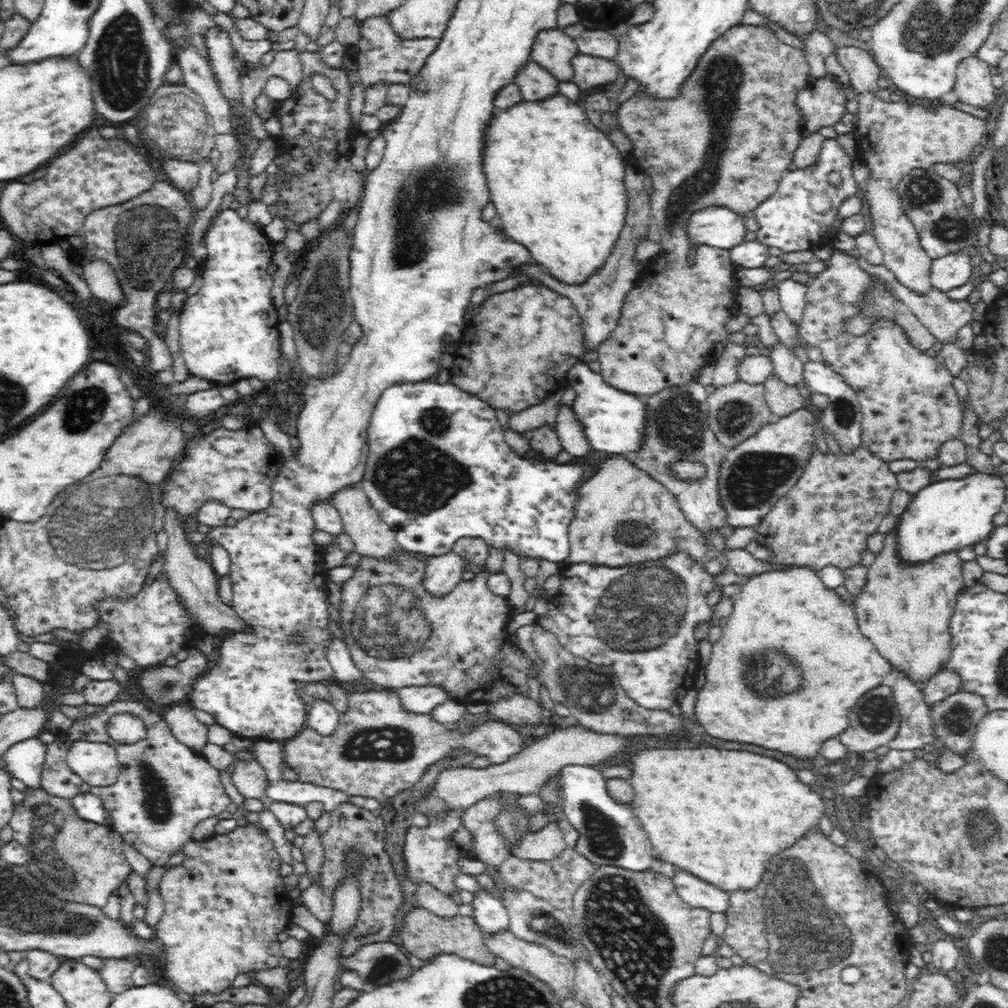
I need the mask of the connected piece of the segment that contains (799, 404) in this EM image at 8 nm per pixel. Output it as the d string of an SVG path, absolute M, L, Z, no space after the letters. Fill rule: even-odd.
M776 374L763 383L766 388L766 402L777 418L788 416L791 412L804 409L804 395L795 386L780 383Z

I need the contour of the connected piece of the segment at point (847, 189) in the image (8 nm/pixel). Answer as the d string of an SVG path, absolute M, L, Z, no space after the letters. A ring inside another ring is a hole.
M825 139L816 164L803 169L792 169L784 174L776 192L760 203L751 216L758 222L756 241L767 248L774 247L783 253L811 249L810 242L820 243L828 234L828 229L840 206L857 195L857 182L853 177L852 160L840 148L835 139ZM830 172L840 174L840 184L828 180Z

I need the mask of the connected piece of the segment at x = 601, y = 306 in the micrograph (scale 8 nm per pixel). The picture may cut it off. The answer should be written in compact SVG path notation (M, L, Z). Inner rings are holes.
M626 166L626 172L623 172L623 187L628 202L622 232L620 232L612 254L604 262L604 266L596 274L592 274L586 282L582 282L582 284L561 282L550 274L545 274L538 265L523 267L521 272L517 273L517 275L525 275L532 279L532 282L539 282L546 287L550 287L562 296L566 296L573 303L581 319L583 352L586 352L586 354L599 350L600 346L612 336L612 332L618 326L618 321L621 320L628 291L636 286L639 275L646 265L634 260L638 243L643 240L644 236L647 236L652 225L650 195L643 185L644 177L645 174L640 174L634 166Z

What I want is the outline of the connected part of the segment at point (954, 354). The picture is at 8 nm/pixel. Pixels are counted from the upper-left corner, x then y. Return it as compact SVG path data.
M863 257L857 259L857 263L866 273L884 280L888 286L890 286L890 292L896 299L899 299L902 303L906 304L906 307L913 313L922 324L932 331L938 341L942 344L940 354L944 357L943 366L950 372L953 378L961 378L962 370L967 366L964 351L962 348L956 345L956 334L963 326L970 325L974 334L983 332L983 322L973 319L973 308L970 304L970 300L953 300L948 297L946 291L938 289L938 287L931 286L926 294L919 294L918 291L910 290L908 287L904 287L895 277L894 274L885 266L876 266L869 264Z

